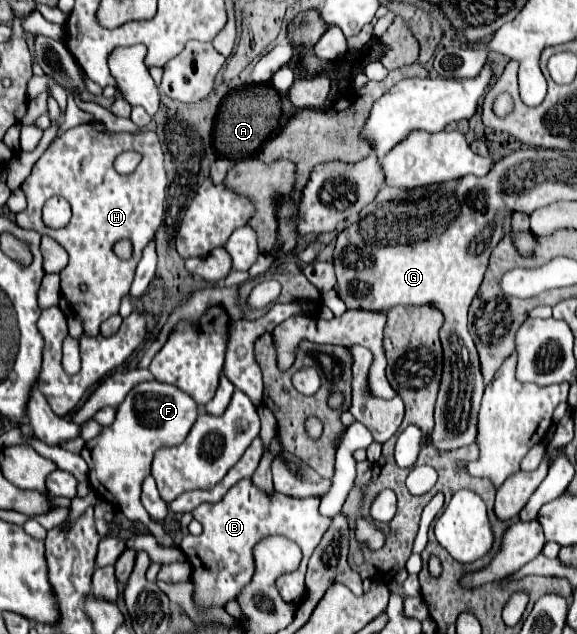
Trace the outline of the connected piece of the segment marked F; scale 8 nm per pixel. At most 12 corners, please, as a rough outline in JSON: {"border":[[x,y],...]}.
{"border":[[172,384],[134,386],[80,452],[94,492],[128,520],[160,448],[198,406]]}

